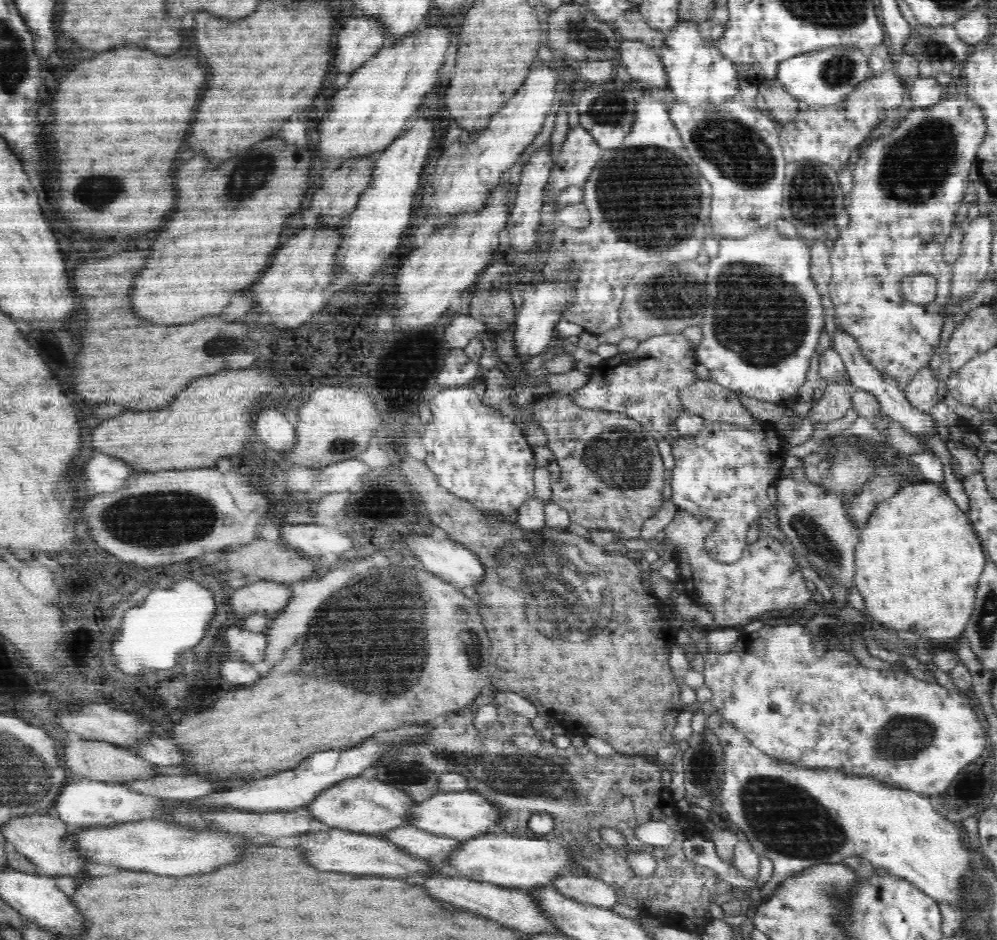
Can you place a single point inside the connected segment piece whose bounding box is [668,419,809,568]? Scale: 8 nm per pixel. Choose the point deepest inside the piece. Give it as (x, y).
(723, 471)

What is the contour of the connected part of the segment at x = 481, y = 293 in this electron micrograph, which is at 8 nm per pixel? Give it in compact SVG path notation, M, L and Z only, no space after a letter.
M472 288L469 314L486 323L488 331L493 335L502 334L504 330L514 328L517 312L517 301L514 297L506 288Z

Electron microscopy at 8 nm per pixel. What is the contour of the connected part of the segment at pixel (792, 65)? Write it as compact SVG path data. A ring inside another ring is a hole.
M843 45L830 46L814 52L806 52L802 56L784 60L780 64L780 76L776 80L784 86L786 92L810 107L836 104L844 100L864 80L872 76L868 51L862 48Z

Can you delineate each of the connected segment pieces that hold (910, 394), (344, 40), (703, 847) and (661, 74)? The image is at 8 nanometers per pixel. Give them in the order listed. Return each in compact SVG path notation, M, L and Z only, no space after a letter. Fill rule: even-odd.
M925 367L916 373L912 380L904 386L904 393L914 408L929 413L931 408L939 402L937 397L938 389L939 386L934 379L932 370Z
M348 18L344 28L338 34L336 42L336 74L337 78L350 75L369 57L382 48L386 42L388 28L386 23L378 24L370 18Z
M690 836L683 843L683 853L688 860L705 866L714 871L718 877L730 880L730 883L741 888L744 892L749 892L750 888L758 888L756 879L748 880L739 873L736 867L730 867L728 863L724 863L716 854L713 842L704 836Z
M623 39L619 52L621 64L635 80L656 86L661 93L668 90L669 82L657 49L640 41Z

